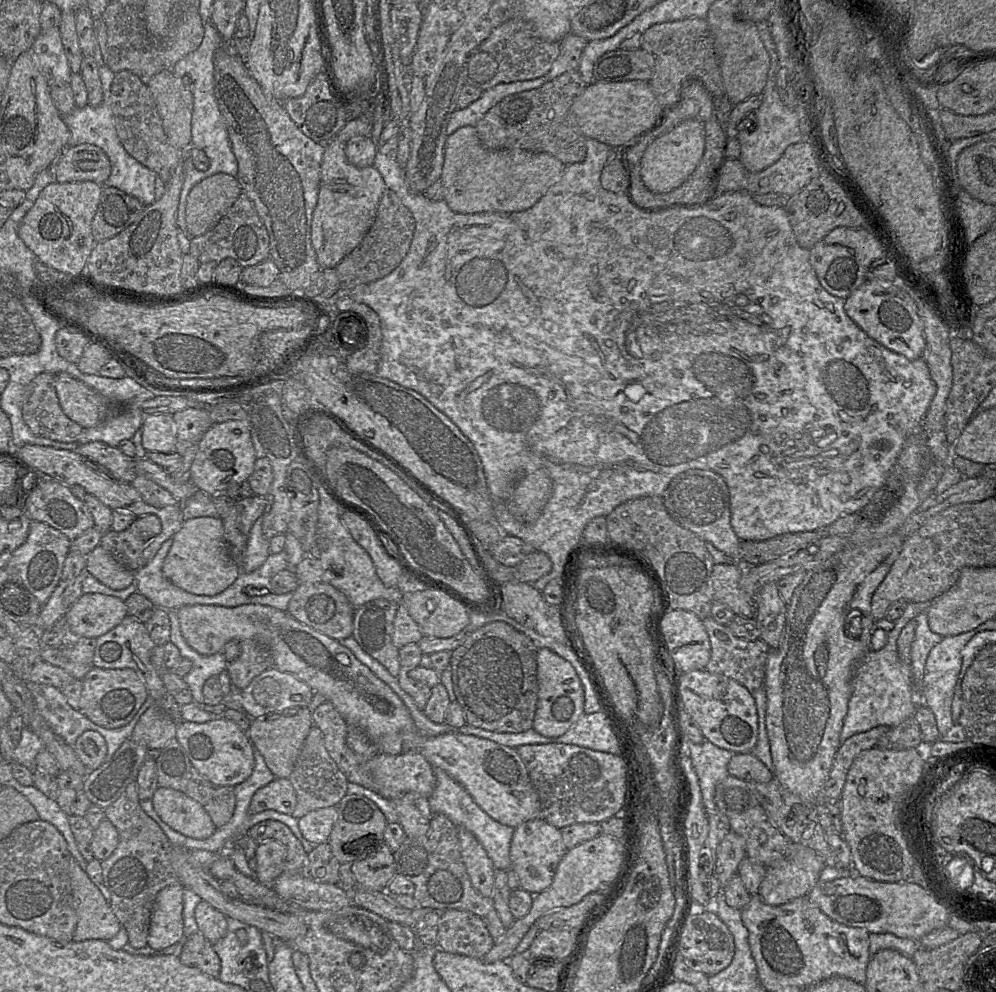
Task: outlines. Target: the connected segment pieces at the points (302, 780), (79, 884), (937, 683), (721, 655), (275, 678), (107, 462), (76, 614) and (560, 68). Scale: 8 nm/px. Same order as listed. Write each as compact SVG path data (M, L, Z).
M314 725L304 741L289 781L297 797L296 808L291 814L296 819L317 809L336 806L347 795L348 780L327 752L321 730Z
M72 855L70 879L77 912L77 925L72 941L112 939L120 931L121 924L101 891L93 884Z
M971 630L959 635L943 637L928 655L922 680L922 703L920 705L925 705L935 715L940 736L944 736L954 726L951 706L962 665L961 651L977 633L979 630Z
M707 617L702 622L711 647L710 659L705 670L737 681L750 693L763 687L766 660L770 650L768 645L761 639L755 641L740 639L730 631L728 626L717 623L712 617Z
M271 667L241 690L242 711L256 719L295 707L308 707L314 692L302 680Z
M101 441L79 445L74 452L84 459L96 461L106 467L118 482L131 483L136 478L133 459L123 454L118 447L111 447Z
M98 593L82 594L65 614L75 634L94 639L118 626L126 616L124 601Z
M574 34L566 35L560 41L560 53L550 71L545 75L547 82L554 80L565 72L577 70L582 53L588 41Z

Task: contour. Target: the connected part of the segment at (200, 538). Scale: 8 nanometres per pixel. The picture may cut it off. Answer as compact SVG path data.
M197 517L185 520L181 529L172 537L172 546L164 560L162 572L172 584L195 595L215 596L230 587L241 570L228 553L222 518Z

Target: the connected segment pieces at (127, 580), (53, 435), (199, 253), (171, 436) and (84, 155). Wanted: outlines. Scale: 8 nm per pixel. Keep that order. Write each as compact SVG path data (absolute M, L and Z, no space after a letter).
M100 545L86 556L85 569L113 590L123 590L134 583L134 572L117 562L113 555Z
M40 373L25 388L22 417L30 431L58 442L75 442L83 427L68 418L59 404L54 374Z
M242 192L226 214L212 229L201 236L190 239L189 253L200 263L221 262L233 258L241 267L256 265L269 258L269 236L259 217L254 203Z
M171 414L146 415L142 423L142 445L147 452L176 452L177 428Z
M93 144L66 147L56 167L59 183L93 181L103 185L111 174L111 163L106 153Z

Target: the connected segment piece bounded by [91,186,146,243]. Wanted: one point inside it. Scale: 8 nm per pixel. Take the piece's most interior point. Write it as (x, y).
(116, 211)

